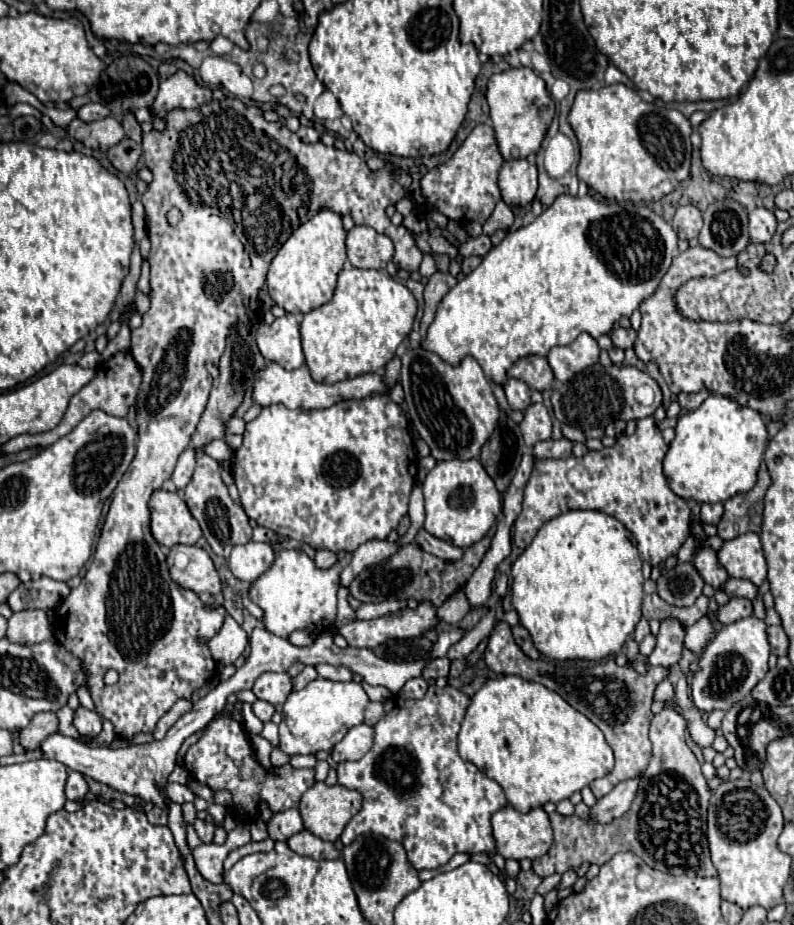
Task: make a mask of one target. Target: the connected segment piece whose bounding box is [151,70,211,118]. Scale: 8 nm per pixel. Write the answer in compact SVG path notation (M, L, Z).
M177 70L173 76L161 82L153 110L163 118L173 108L195 108L211 100L211 90L195 82L195 78L183 70Z

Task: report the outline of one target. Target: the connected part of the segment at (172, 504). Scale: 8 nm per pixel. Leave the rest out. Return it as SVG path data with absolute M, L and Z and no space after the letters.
M157 490L149 502L151 508L151 532L163 548L175 544L195 544L203 532L199 522L189 512L185 500L177 492Z

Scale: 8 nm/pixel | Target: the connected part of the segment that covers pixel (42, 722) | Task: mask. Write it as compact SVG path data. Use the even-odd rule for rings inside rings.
M41 712L35 714L29 722L29 726L25 726L21 730L21 746L25 750L33 750L37 748L49 734L57 732L59 728L59 720L55 712Z

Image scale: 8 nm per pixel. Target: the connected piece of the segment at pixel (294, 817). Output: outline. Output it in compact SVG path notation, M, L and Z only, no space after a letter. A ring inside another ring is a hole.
M295 808L277 812L267 822L267 832L269 832L269 838L273 838L273 840L287 840L289 836L293 836L301 830L303 830L303 822L301 822L299 810L295 810Z

